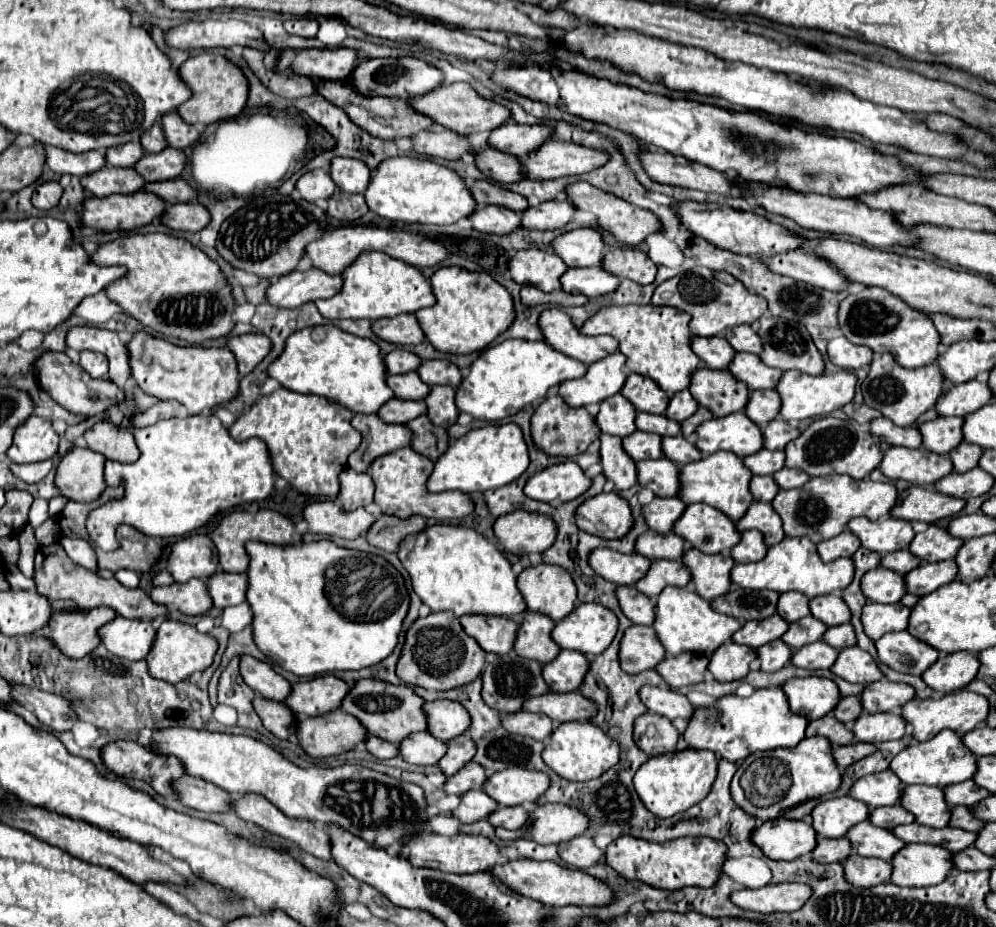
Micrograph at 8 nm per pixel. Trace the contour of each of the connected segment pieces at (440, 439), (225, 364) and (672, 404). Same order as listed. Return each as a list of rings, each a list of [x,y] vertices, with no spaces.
[[[417,417],[417,419],[409,421],[407,427],[415,433],[411,447],[417,453],[429,457],[433,463],[447,451],[449,435],[447,435],[445,427],[433,425],[427,417]]]
[[[137,333],[129,349],[131,373],[137,385],[159,399],[175,399],[183,403],[189,415],[203,413],[217,405],[229,403],[239,395],[239,371],[235,355],[227,347],[181,347],[169,343],[161,337],[151,337],[147,333]]]
[[[681,391],[681,393],[675,393],[669,401],[669,407],[667,407],[667,417],[673,419],[673,421],[685,421],[689,419],[695,411],[697,411],[697,401],[693,399],[693,395],[689,391]]]

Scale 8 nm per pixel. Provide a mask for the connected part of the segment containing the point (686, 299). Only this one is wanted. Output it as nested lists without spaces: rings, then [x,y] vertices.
[[[695,267],[691,271],[681,271],[677,277],[661,283],[651,299],[653,305],[669,305],[681,311],[687,311],[691,319],[691,333],[697,337],[723,335],[729,327],[753,325],[765,311],[767,303],[761,295],[749,293],[745,285],[729,275],[727,271],[711,271],[707,267]]]

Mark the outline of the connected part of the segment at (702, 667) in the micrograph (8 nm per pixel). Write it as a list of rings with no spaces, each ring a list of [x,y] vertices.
[[[681,653],[677,657],[665,657],[661,665],[657,665],[657,673],[673,687],[687,687],[701,683],[705,679],[705,671],[709,665],[709,657],[703,653]]]

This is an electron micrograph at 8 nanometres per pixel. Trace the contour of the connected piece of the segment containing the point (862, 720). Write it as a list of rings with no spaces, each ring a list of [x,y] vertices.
[[[863,713],[853,725],[853,733],[857,741],[883,743],[901,739],[905,735],[905,725],[907,723],[899,713]]]

